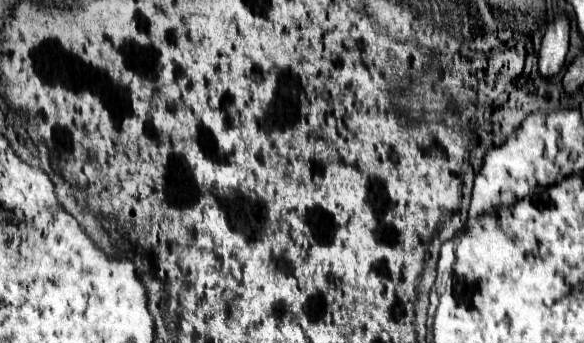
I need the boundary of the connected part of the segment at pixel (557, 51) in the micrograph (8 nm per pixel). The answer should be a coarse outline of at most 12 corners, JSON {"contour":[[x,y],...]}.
{"contour":[[556,18],[542,38],[538,68],[556,76],[568,52],[568,18]]}

